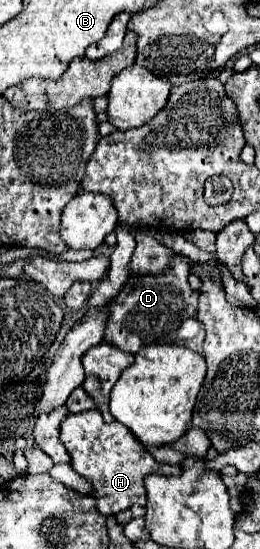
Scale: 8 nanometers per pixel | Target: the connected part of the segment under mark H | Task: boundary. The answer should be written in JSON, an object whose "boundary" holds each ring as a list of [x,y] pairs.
{"boundary":[[[98,409],[84,411],[84,413],[70,413],[60,431],[60,439],[70,455],[72,469],[84,477],[92,485],[92,497],[96,499],[98,513],[110,517],[120,511],[130,509],[132,505],[146,505],[146,491],[144,491],[144,475],[148,473],[164,473],[164,475],[178,475],[180,465],[168,465],[154,461],[146,449],[136,441],[132,431],[118,421],[106,423]]]}

